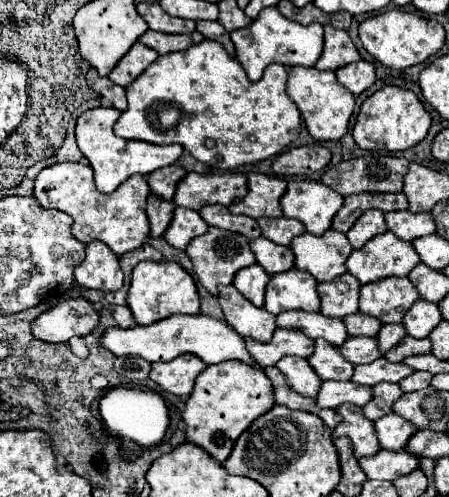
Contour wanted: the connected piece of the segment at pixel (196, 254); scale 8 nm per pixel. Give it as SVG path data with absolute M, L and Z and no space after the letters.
M210 227L208 233L192 239L186 247L186 255L190 257L190 261L194 265L194 273L198 275L200 283L206 287L206 291L212 297L218 297L218 285L230 285L234 281L234 275L240 269L256 263L252 251L250 251L248 239L244 235L236 235L236 233L218 229L218 227Z

